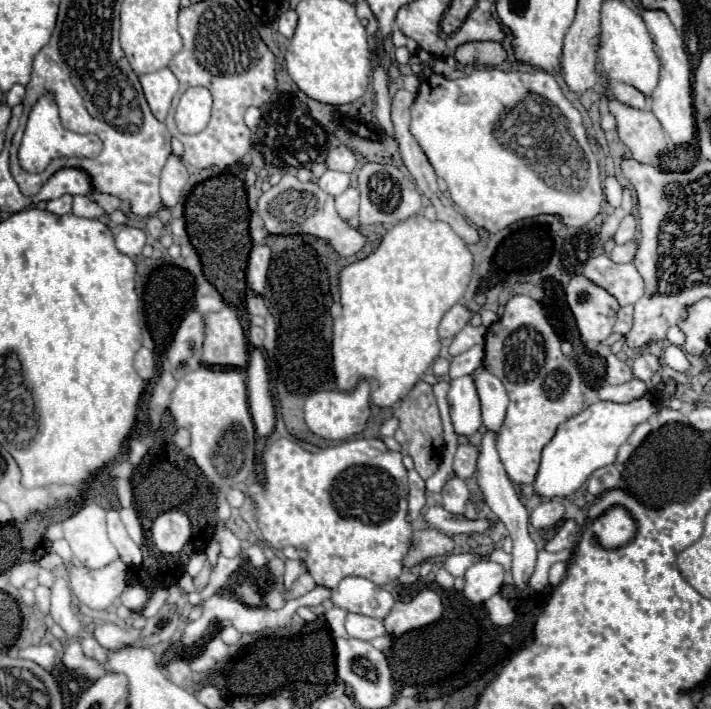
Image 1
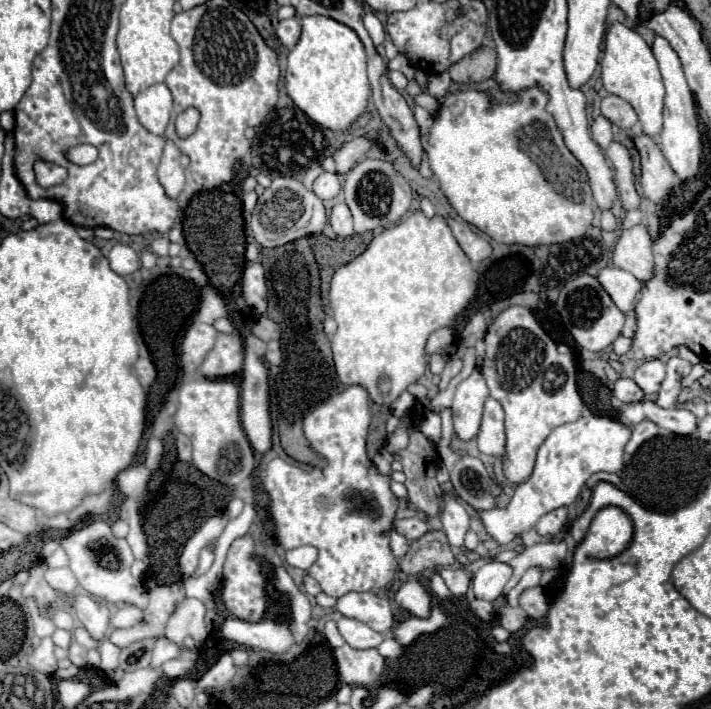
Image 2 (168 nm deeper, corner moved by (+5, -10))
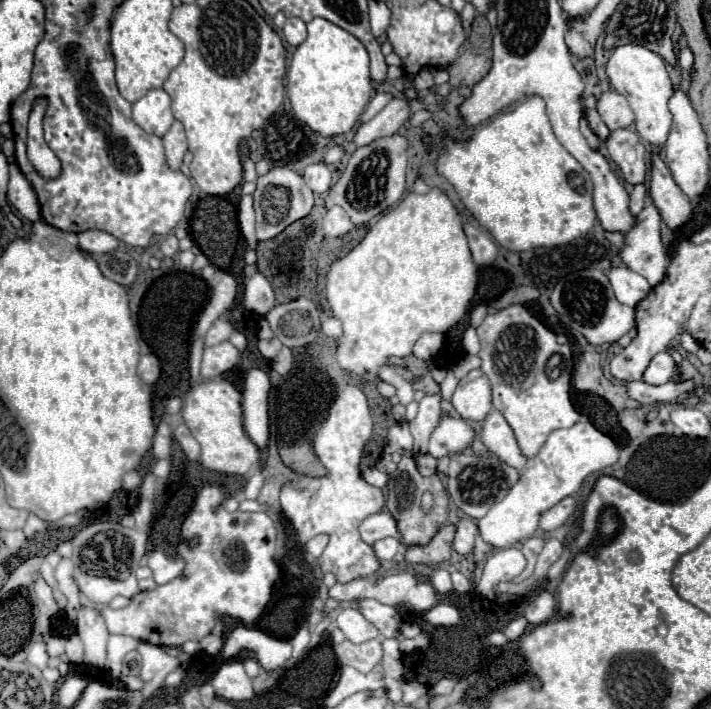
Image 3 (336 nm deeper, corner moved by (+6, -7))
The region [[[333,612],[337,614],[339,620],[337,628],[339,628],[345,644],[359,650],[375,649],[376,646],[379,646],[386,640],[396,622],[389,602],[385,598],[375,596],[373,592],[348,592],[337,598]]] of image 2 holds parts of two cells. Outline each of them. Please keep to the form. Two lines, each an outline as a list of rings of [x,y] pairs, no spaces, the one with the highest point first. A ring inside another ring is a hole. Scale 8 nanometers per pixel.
[[[348,592],[337,598],[333,612],[340,617],[359,620],[383,635],[389,635],[396,622],[389,602],[373,592]]]
[[[337,616],[337,619],[339,620],[337,628],[339,628],[345,644],[351,646],[351,648],[359,650],[375,649],[376,646],[379,646],[387,638],[387,635],[375,632],[375,630],[363,624],[363,622],[359,622],[359,620],[354,618]]]

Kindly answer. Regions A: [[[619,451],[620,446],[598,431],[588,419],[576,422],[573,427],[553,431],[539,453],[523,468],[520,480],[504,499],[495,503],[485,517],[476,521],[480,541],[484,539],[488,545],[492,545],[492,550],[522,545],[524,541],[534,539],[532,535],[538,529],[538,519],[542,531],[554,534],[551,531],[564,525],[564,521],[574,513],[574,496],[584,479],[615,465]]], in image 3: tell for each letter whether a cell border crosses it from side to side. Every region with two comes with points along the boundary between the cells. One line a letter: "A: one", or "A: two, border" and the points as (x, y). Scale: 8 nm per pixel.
A: two, border (573, 496), (569, 495), (562, 498), (548, 508), (540, 518)

